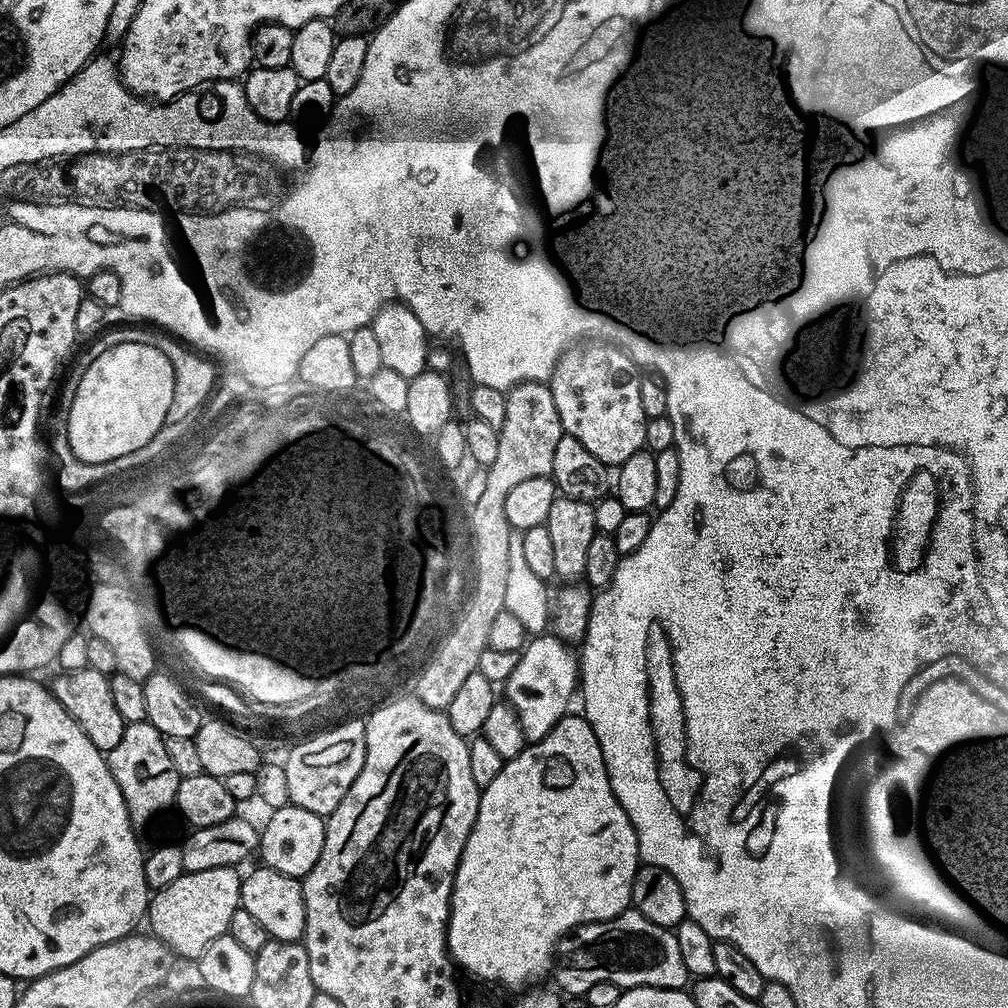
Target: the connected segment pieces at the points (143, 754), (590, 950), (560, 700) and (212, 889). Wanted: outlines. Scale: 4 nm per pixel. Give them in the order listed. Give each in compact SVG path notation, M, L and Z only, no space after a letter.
M147 720L125 724L122 739L114 750L107 752L106 759L114 782L118 782L118 790L122 790L133 828L148 828L159 816L173 811L180 775L174 770L174 762L170 762L170 754L166 754L164 736L154 725Z
M629 910L618 914L612 920L599 920L593 924L581 924L579 928L568 933L563 940L556 946L554 953L554 976L556 972L556 984L555 987L559 989L561 993L569 992L572 996L583 997L590 990L590 986L598 986L598 982L610 982L614 986L618 986L622 990L630 988L674 988L677 990L685 987L684 983L690 980L686 966L682 966L682 953L678 951L678 938L675 931L671 928L663 928L662 926L654 926L654 922L650 922L646 918L642 918L642 914L638 914L634 910Z
M545 634L529 639L520 653L514 674L502 685L503 699L518 714L522 722L525 741L535 742L542 739L569 711L568 703L578 692L578 656L571 647L558 637Z
M235 867L215 868L214 870L198 870L197 872L185 872L170 886L157 888L151 893L146 913L146 924L149 924L151 935L156 936L177 957L185 956L192 962L199 961L200 956L214 942L214 938L225 935L230 926L230 918L234 918L234 910L240 906L240 882L241 873Z

